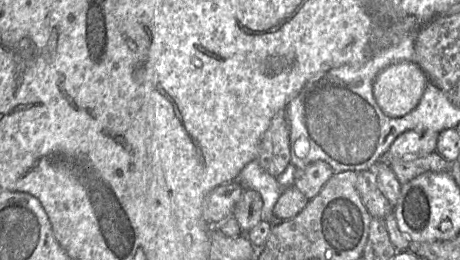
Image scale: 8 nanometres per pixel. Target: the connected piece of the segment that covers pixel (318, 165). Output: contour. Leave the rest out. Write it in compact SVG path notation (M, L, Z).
M314 161L303 168L296 169L293 186L310 200L320 192L333 174L334 170L328 163Z

